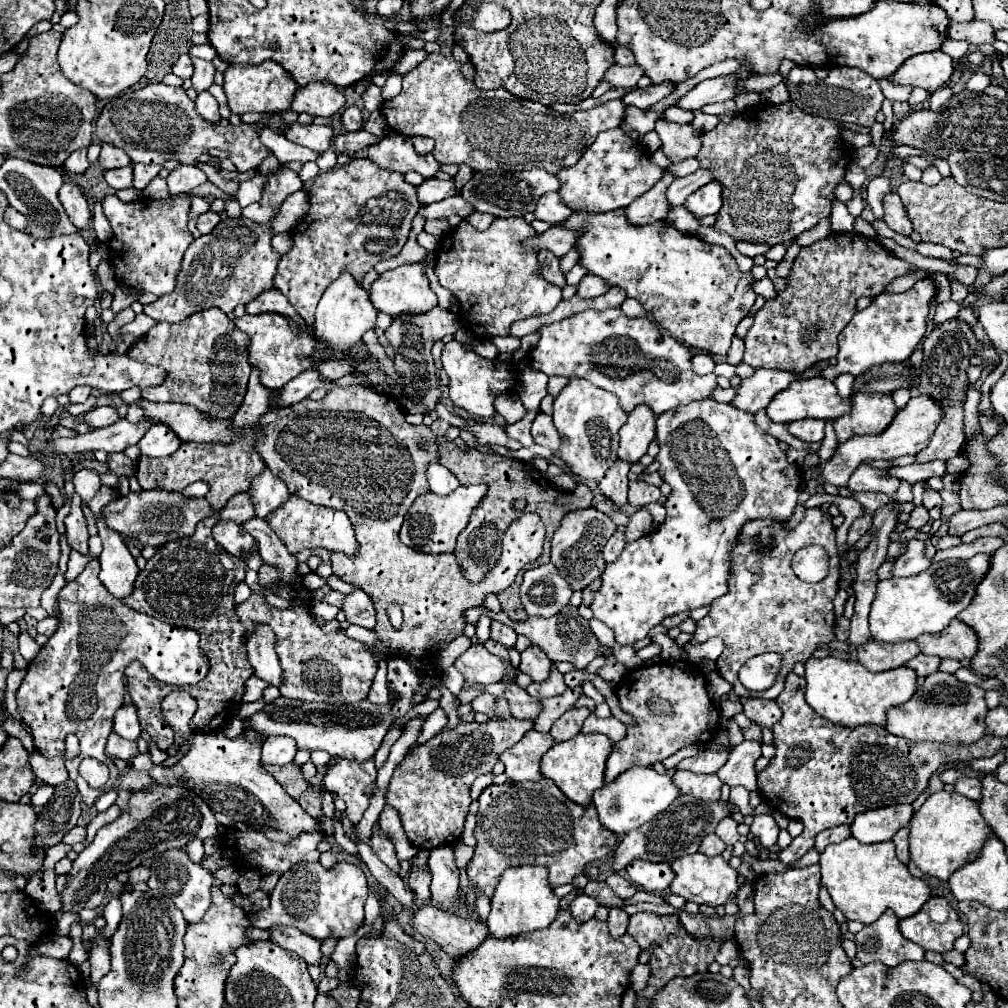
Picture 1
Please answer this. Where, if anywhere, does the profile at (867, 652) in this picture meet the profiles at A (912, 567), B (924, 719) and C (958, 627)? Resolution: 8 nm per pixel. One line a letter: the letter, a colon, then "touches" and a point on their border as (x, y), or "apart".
A: apart
B: apart
C: touches (918, 645)

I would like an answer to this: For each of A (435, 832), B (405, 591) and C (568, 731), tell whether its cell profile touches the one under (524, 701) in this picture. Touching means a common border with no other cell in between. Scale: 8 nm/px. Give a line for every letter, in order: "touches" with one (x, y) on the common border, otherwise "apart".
A: touches (522, 719)
B: apart
C: apart

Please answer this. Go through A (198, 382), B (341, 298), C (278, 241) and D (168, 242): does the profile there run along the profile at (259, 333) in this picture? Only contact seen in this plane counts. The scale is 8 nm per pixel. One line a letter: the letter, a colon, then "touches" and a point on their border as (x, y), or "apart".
A: touches (248, 343)
B: touches (314, 335)
C: apart
D: apart

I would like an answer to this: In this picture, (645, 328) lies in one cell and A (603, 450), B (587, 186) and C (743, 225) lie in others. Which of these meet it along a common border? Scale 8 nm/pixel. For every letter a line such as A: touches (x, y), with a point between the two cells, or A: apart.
A: touches (602, 389)
B: apart
C: apart

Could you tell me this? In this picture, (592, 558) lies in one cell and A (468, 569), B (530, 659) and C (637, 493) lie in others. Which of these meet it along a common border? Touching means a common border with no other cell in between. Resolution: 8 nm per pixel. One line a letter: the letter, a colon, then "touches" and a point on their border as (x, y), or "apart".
A: touches (559, 526)
B: apart
C: apart

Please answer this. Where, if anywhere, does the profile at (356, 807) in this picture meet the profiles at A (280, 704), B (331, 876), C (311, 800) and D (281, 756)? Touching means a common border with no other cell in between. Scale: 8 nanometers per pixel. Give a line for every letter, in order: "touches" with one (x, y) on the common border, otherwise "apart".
A: touches (353, 760)
B: apart
C: touches (326, 773)
D: apart

